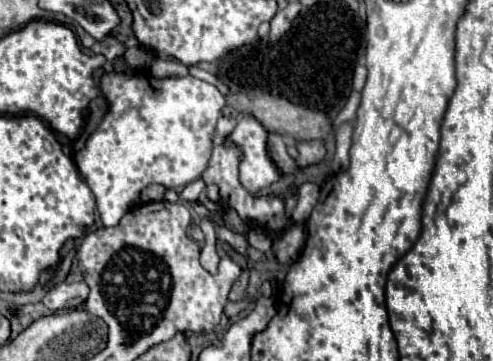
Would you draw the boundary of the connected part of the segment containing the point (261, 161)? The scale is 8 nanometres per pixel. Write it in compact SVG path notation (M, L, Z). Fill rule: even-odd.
M242 114L228 142L236 142L244 150L244 160L240 162L240 182L250 192L260 192L280 178L280 170L268 158L266 130L252 118L252 114Z

